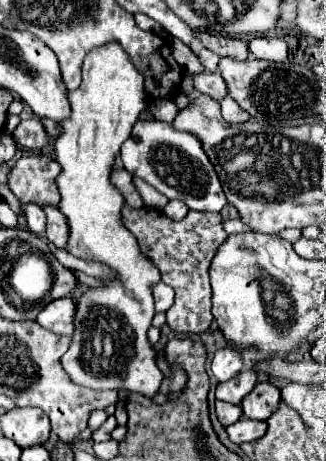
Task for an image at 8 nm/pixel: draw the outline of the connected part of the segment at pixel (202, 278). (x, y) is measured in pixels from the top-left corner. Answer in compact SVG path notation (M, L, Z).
M124 204L122 208L124 226L136 236L140 250L146 258L154 262L160 270L160 278L164 284L172 286L176 292L174 306L168 308L168 326L180 334L202 334L210 328L212 322L212 288L208 268L218 248L224 244L228 234L222 226L222 216L216 212L188 212L188 216L180 222L166 218L162 210L152 208L130 208Z

